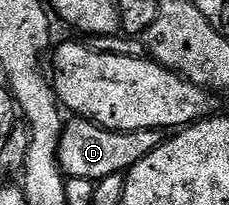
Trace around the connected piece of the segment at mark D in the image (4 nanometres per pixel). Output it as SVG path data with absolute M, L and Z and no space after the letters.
M74 118L63 127L62 137L58 142L58 165L67 177L88 178L100 181L109 175L125 174L140 158L152 154L156 146L164 139L163 133L157 128L136 130L135 132L113 132L93 124L90 120Z

